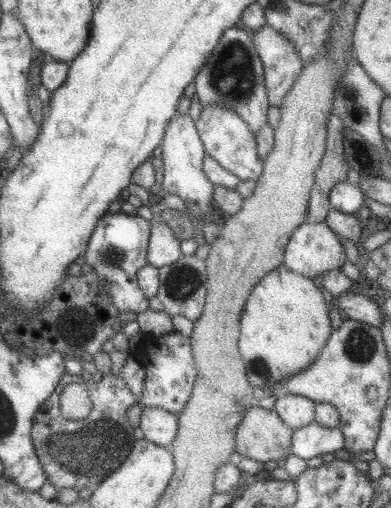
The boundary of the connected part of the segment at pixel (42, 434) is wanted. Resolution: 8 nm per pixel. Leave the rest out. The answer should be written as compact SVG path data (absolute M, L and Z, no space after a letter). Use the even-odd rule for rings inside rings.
M68 373L60 377L54 392L36 410L31 424L31 441L37 459L47 481L57 491L61 488L77 491L86 487L92 489L120 466L135 441L133 427L126 419L126 409L136 403L132 395L126 383L118 375L111 373L104 374L98 383L92 383L90 379L84 381L80 375ZM80 382L89 391L92 408L86 418L68 421L59 409L60 393L66 384Z

